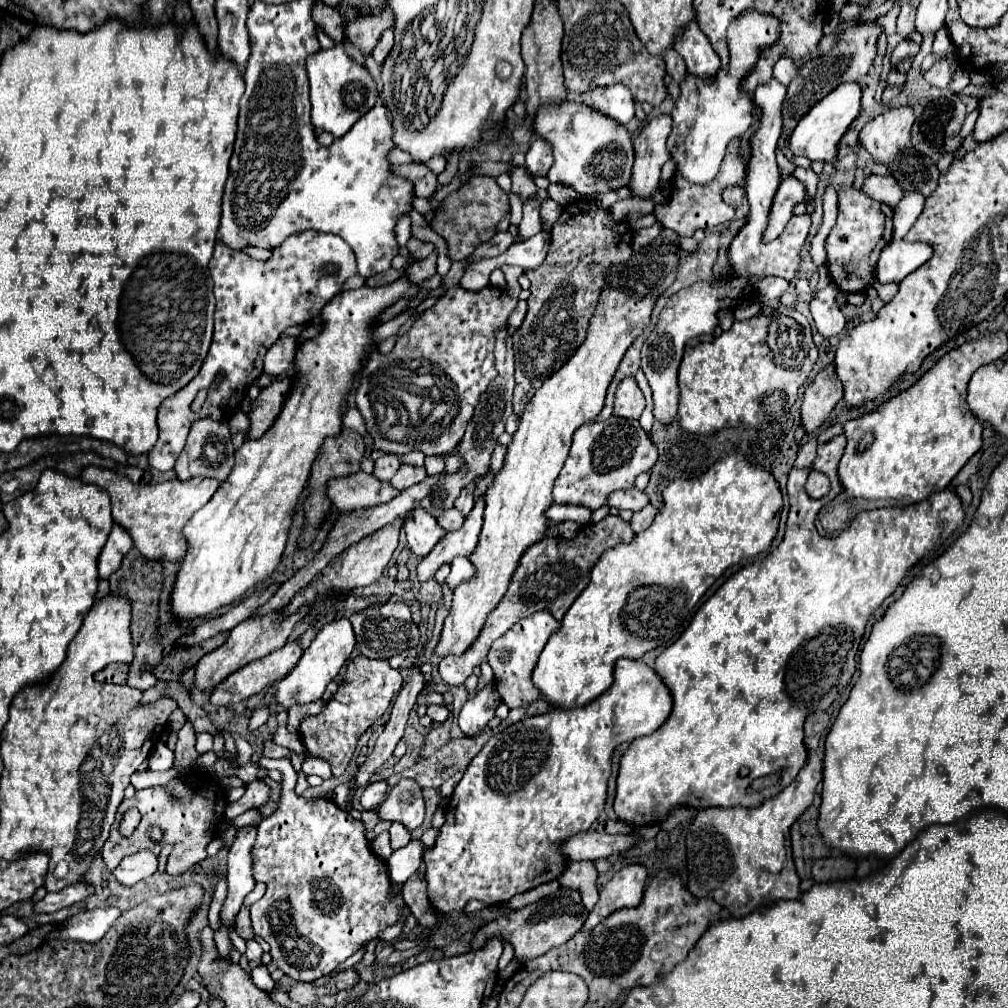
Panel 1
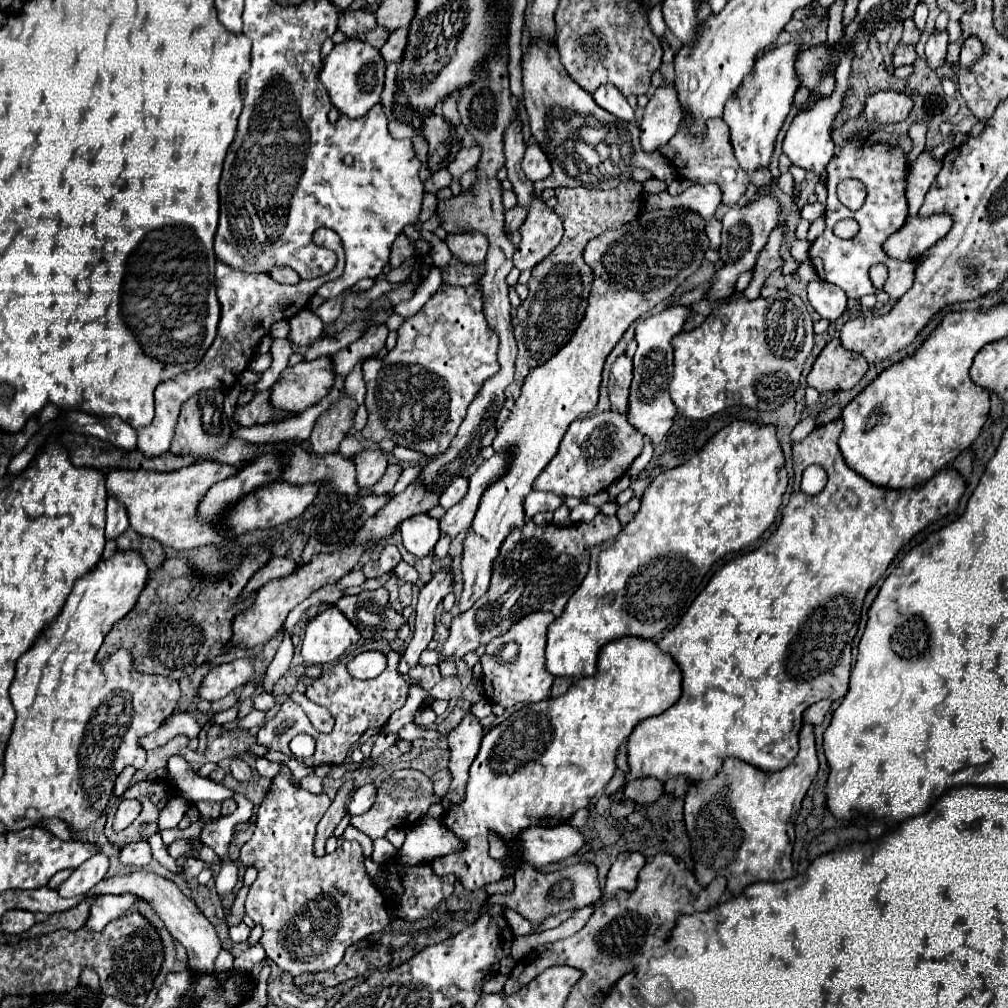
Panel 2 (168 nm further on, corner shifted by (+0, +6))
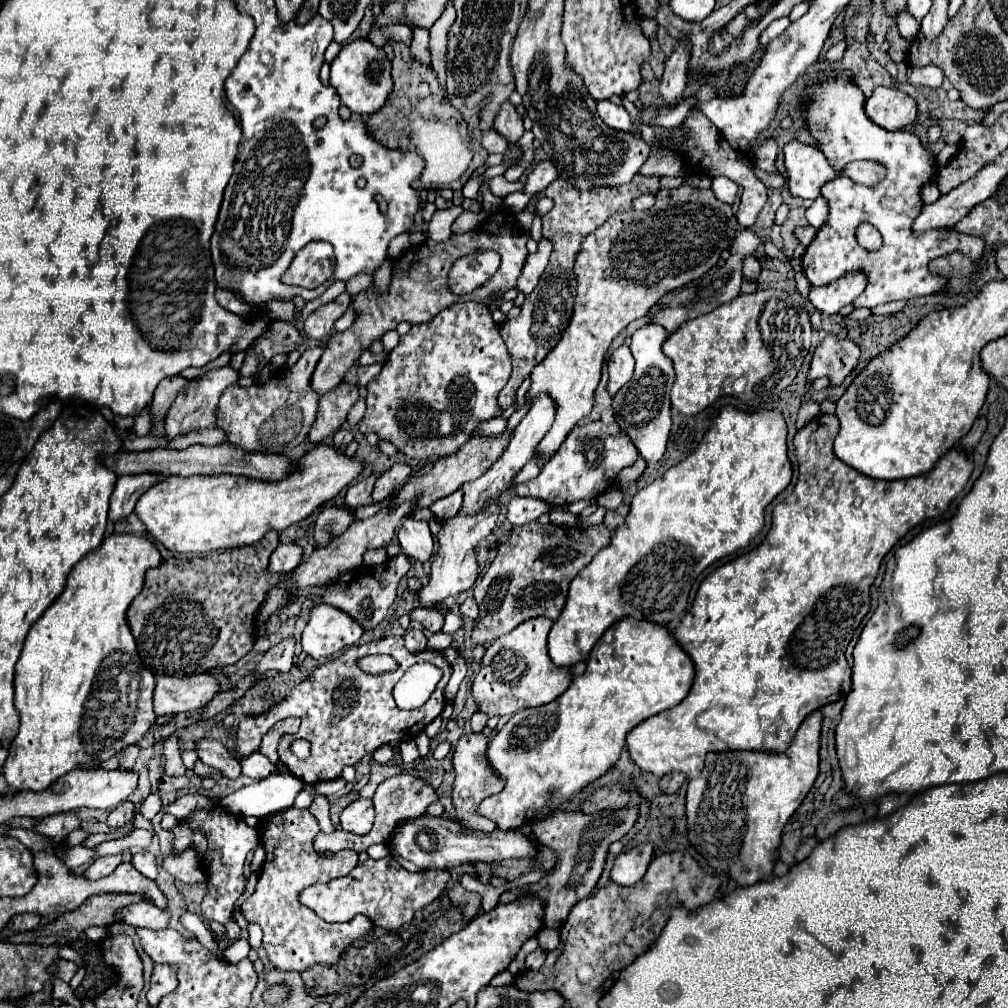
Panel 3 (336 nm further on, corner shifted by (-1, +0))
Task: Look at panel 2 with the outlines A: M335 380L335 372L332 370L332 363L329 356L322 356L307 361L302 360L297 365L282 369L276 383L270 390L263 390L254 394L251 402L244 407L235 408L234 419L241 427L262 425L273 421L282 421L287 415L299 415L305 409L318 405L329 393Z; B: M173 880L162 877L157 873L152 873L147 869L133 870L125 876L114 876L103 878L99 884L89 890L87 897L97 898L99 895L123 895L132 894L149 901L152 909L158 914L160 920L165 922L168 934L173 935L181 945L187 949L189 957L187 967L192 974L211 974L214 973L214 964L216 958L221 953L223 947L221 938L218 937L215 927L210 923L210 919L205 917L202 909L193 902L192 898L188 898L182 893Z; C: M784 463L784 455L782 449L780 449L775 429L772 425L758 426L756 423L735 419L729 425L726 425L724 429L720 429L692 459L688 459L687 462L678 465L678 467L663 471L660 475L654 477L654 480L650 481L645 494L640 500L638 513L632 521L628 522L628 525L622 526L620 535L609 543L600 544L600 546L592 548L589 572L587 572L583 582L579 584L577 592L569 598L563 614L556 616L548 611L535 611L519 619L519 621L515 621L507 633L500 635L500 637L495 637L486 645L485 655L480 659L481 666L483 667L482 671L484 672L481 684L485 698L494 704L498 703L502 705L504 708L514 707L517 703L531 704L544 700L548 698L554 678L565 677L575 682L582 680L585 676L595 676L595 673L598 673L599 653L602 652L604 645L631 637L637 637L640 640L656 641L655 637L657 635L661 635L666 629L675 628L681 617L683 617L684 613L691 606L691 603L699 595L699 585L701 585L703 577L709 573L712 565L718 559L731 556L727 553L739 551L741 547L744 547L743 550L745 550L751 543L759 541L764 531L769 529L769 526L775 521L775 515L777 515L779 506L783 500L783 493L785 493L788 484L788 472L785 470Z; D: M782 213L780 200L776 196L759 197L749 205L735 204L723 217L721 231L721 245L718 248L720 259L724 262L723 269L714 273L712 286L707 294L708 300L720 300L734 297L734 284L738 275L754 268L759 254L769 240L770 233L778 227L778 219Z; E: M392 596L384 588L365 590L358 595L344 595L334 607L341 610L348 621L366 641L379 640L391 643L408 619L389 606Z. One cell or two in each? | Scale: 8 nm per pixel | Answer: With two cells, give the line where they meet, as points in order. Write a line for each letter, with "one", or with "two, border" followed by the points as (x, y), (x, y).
A: two, border (270, 390), (267, 402), (274, 410), (282, 411), (286, 415)
B: one
C: two, border (556, 616), (547, 627), (543, 666), (554, 677)
D: one
E: one

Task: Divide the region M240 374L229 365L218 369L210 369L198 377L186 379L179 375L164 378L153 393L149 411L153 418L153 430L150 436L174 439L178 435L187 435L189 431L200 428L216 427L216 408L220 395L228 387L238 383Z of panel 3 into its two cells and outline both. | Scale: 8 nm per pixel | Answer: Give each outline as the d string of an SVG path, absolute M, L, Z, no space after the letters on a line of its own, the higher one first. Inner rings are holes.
M229 365L218 369L210 369L198 377L189 379L186 386L178 391L173 398L172 404L166 412L164 420L165 436L174 439L178 435L187 435L189 431L199 430L200 428L216 427L216 408L220 400L220 395L228 387L238 383L240 374Z
M175 375L164 378L163 382L160 382L159 386L156 387L151 401L152 405L149 409L154 423L153 430L148 433L150 436L165 436L163 418L168 412L168 408L172 404L173 398L176 397L177 392L181 391L188 382L189 379Z

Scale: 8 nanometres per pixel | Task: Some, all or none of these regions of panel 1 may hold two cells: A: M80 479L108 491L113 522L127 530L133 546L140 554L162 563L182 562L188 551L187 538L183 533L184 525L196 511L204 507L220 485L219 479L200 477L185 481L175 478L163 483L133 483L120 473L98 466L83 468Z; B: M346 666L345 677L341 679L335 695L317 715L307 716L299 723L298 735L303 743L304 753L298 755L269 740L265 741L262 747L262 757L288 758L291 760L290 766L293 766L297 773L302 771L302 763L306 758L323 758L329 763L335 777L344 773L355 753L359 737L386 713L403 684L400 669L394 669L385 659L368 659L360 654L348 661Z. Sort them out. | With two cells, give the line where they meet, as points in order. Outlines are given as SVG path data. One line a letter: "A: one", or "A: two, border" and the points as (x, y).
A: one
B: one

